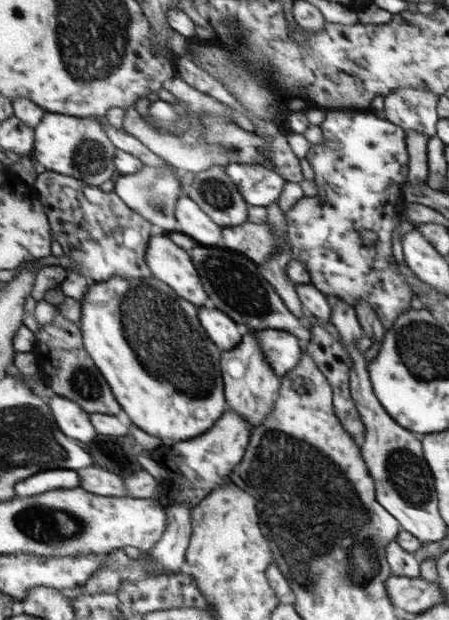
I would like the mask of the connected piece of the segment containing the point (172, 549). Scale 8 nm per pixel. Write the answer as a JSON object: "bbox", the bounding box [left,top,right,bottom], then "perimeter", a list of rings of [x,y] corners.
{"bbox":[146,503,193,573],"perimeter":[[[171,503],[165,507],[169,523],[160,542],[146,552],[154,556],[164,573],[179,573],[185,561],[186,549],[193,535],[193,518],[190,504]]]}

